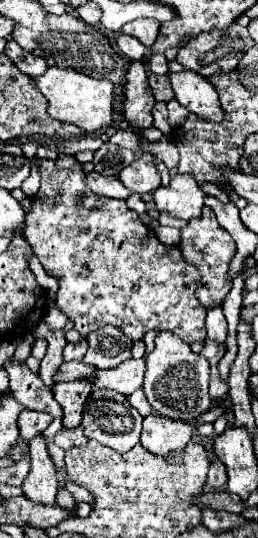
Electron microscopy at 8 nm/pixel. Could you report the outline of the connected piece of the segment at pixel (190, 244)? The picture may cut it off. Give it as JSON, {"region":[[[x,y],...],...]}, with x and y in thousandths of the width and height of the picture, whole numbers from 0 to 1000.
{"region":[[[806,385],[783,388],[783,403],[775,407],[736,407],[729,418],[698,433],[705,433],[698,467],[713,474],[713,485],[744,489],[775,504],[775,511],[783,511],[783,519],[775,519],[783,530],[760,537],[767,559],[798,574],[860,567],[868,556],[876,556],[876,548],[899,537],[899,522],[884,519],[884,489],[899,485],[899,474],[915,474],[915,452],[837,414],[837,400],[822,400],[822,388],[806,388]]]}

